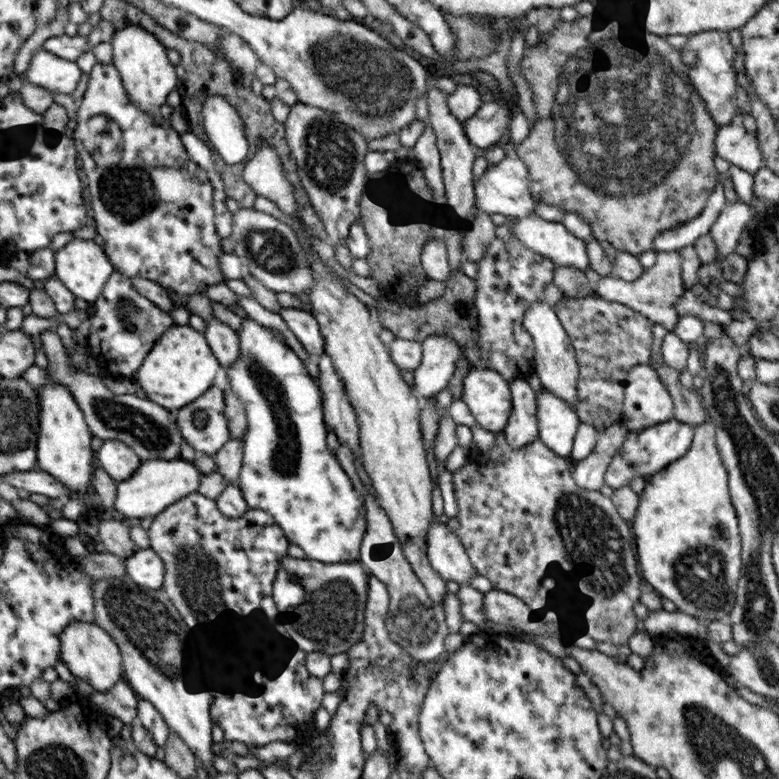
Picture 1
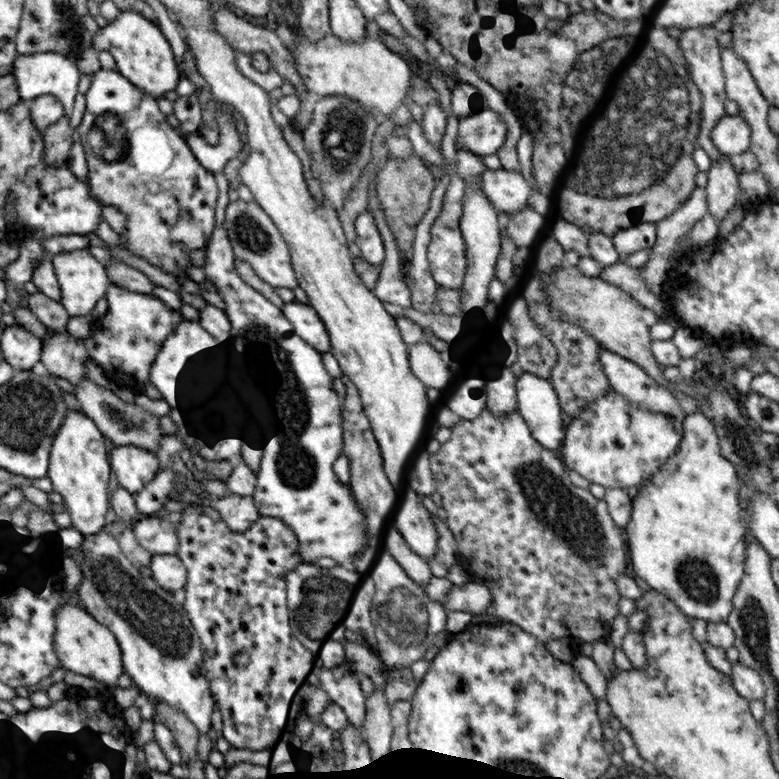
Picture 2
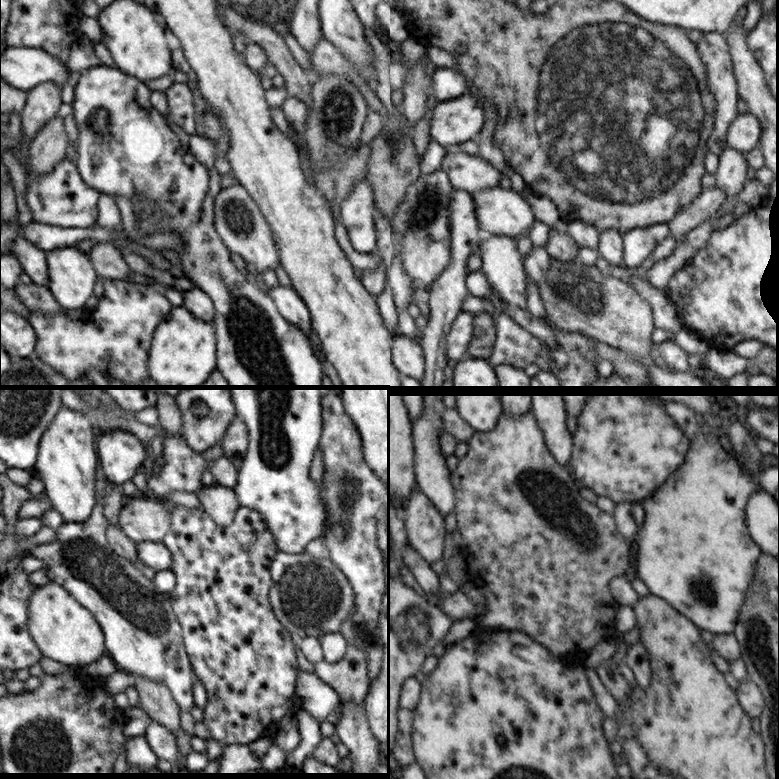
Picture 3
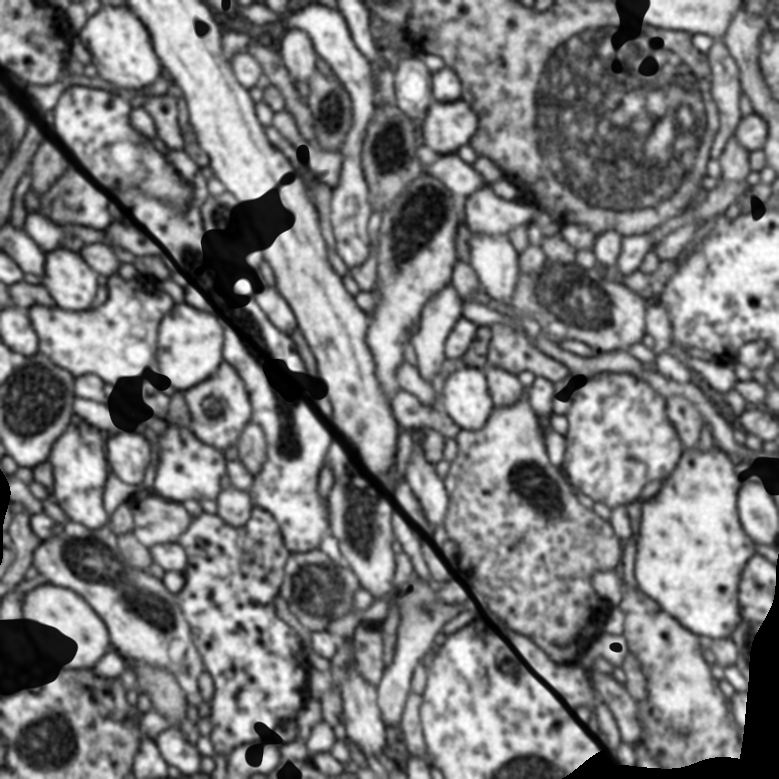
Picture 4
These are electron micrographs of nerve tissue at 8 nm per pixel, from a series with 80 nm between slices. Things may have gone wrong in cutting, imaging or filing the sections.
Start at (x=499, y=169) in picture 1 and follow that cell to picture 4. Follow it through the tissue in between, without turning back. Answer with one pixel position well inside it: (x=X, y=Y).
(x=461, y=179)

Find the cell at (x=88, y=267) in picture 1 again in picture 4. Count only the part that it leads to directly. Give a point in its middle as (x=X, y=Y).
(x=71, y=281)

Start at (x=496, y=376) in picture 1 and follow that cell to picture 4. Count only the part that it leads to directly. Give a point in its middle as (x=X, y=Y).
(x=466, y=398)

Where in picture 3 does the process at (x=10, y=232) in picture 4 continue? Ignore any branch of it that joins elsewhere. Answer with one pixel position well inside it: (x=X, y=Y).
(x=33, y=259)

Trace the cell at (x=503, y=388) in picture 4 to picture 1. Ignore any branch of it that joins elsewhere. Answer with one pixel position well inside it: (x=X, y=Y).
(x=522, y=427)

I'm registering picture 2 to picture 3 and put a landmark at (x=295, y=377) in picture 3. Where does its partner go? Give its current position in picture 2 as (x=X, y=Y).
(x=309, y=389)

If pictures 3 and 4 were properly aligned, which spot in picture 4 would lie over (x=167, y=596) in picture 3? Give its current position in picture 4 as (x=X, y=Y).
(x=177, y=596)

